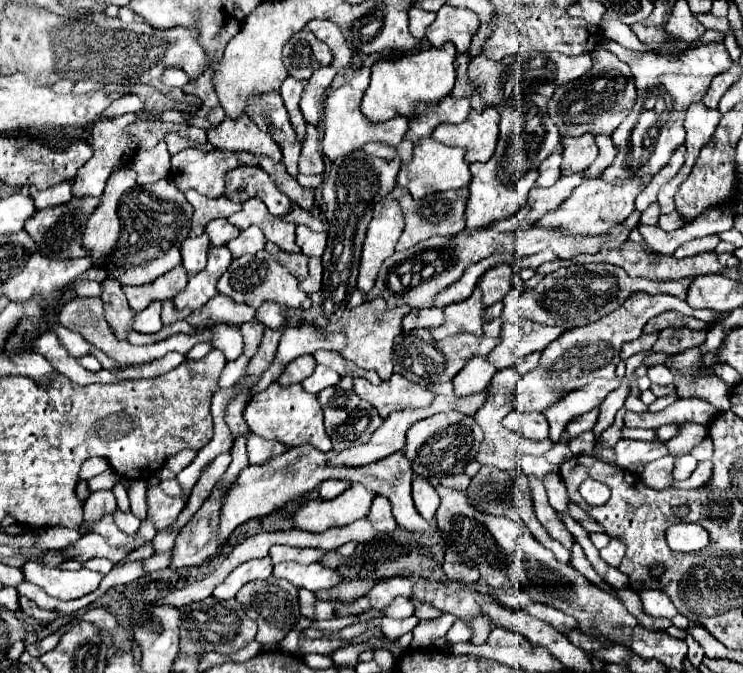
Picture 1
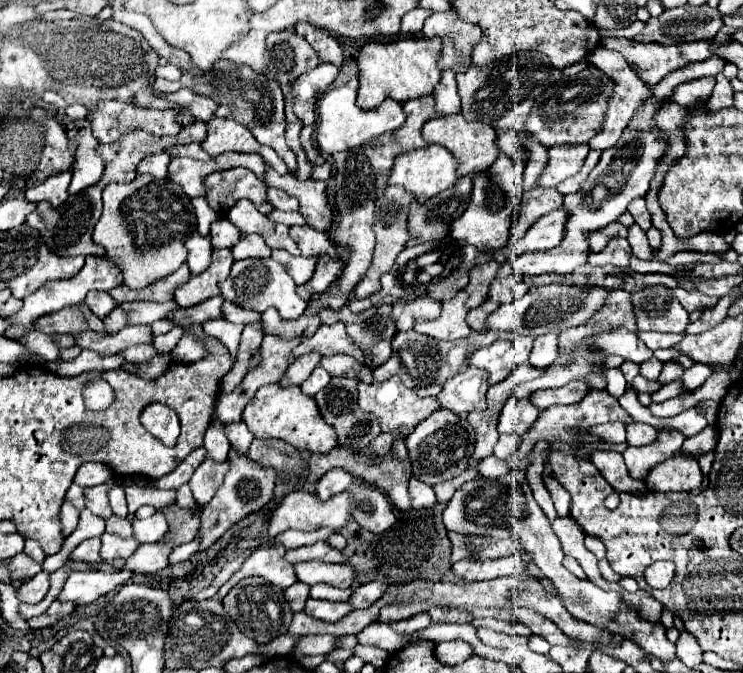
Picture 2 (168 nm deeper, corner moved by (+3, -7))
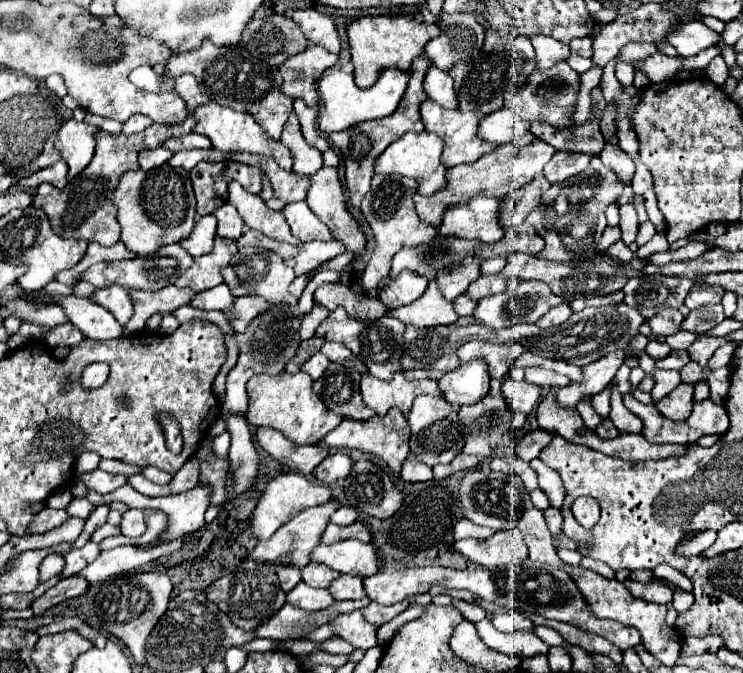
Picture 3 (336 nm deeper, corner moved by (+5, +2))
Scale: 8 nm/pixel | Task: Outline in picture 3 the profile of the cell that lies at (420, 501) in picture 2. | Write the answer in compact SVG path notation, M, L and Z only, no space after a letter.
M410 453L408 459L406 459L404 465L402 465L400 475L402 475L404 481L410 481L410 483L414 483L414 481L430 481L430 479L432 479L432 467L420 463L420 461Z

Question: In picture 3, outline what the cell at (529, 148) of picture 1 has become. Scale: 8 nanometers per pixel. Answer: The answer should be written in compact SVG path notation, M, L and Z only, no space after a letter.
M472 197L464 207L446 209L444 219L438 227L440 237L462 237L478 239L484 243L496 243L504 237L498 223L498 199Z

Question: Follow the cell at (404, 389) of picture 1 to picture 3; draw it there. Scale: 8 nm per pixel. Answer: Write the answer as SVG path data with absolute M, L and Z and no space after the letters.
M364 373L360 389L364 403L370 409L374 409L380 417L384 417L390 407L398 407L402 413L408 413L412 401L418 395L442 395L436 381L432 379L408 381L402 373L396 373L390 381L380 381L374 375Z

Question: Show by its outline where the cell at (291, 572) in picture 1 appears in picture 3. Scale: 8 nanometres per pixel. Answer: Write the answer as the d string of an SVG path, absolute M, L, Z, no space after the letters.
M354 539L338 541L332 545L320 543L312 551L312 561L324 563L338 573L360 577L368 577L382 567L382 555L378 553L378 549L372 543L362 543Z

